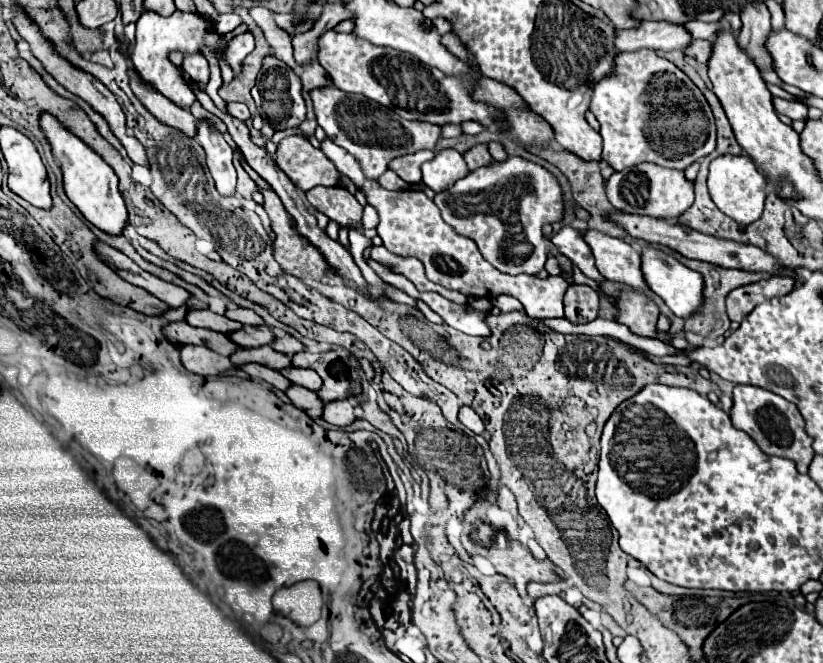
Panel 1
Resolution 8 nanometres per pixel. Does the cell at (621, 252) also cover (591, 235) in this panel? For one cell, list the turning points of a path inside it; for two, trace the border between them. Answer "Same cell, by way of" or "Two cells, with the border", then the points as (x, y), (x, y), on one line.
Same cell, by way of (606, 245)

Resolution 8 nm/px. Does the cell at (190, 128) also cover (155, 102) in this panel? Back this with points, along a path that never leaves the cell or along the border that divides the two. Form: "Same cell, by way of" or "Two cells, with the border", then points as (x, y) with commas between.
Same cell, by way of (168, 108)

